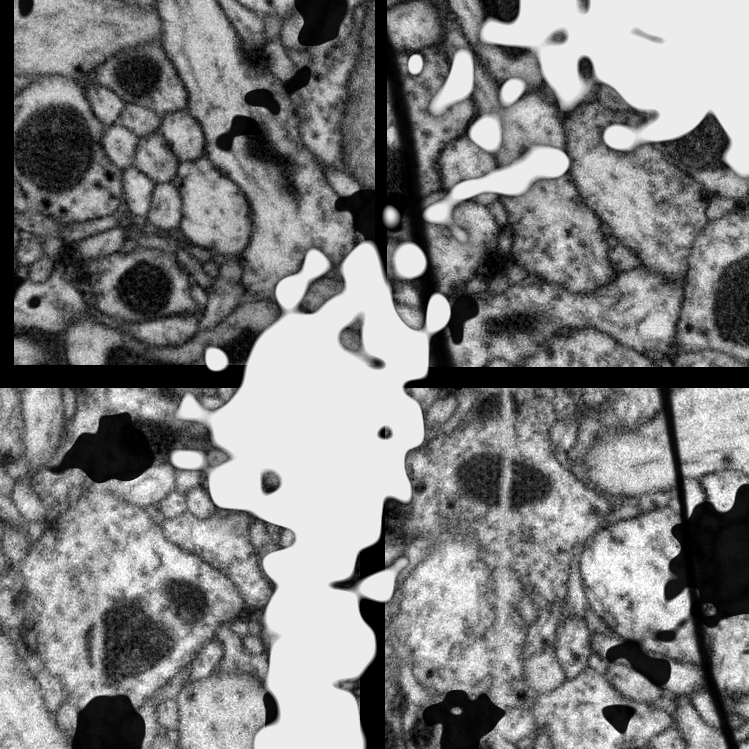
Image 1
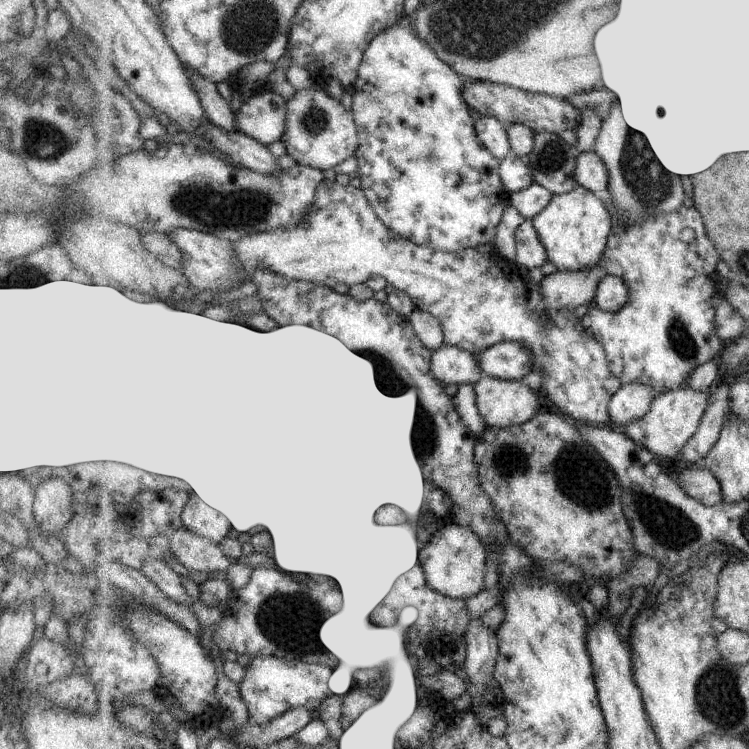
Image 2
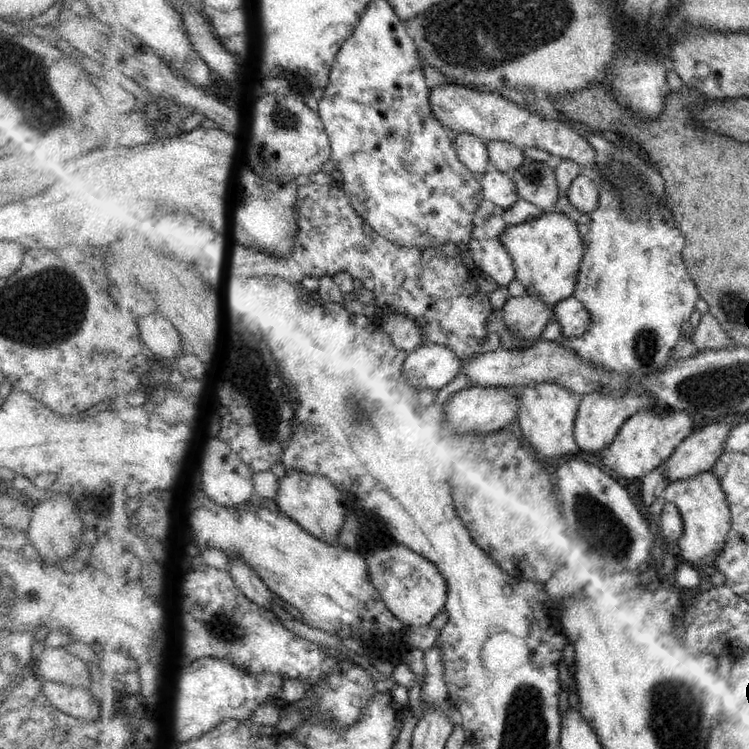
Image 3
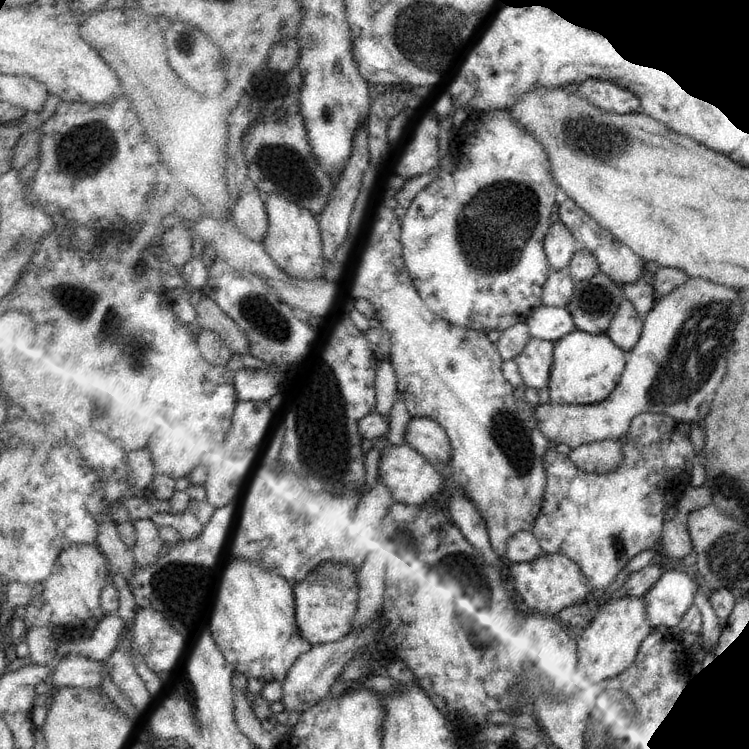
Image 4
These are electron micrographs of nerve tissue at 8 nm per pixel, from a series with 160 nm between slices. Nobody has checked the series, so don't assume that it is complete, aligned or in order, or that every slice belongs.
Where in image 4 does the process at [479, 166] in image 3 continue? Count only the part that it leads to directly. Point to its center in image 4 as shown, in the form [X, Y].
[561, 246]

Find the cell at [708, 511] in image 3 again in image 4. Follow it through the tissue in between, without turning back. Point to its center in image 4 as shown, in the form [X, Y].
[610, 646]

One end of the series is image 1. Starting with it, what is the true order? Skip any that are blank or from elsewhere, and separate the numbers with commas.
1, 4, 2, 3

